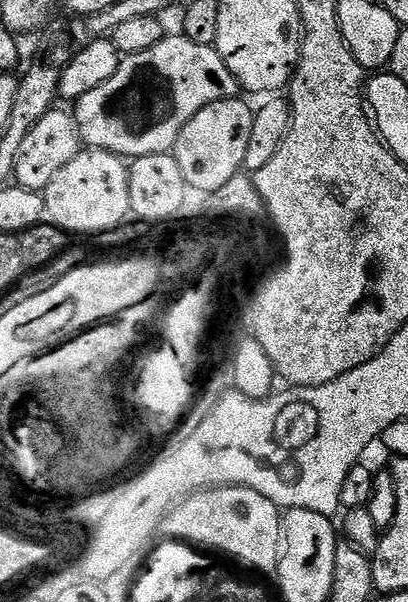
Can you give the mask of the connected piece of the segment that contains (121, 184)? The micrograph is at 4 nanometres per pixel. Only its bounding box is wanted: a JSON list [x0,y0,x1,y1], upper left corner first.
[41,150,131,234]

